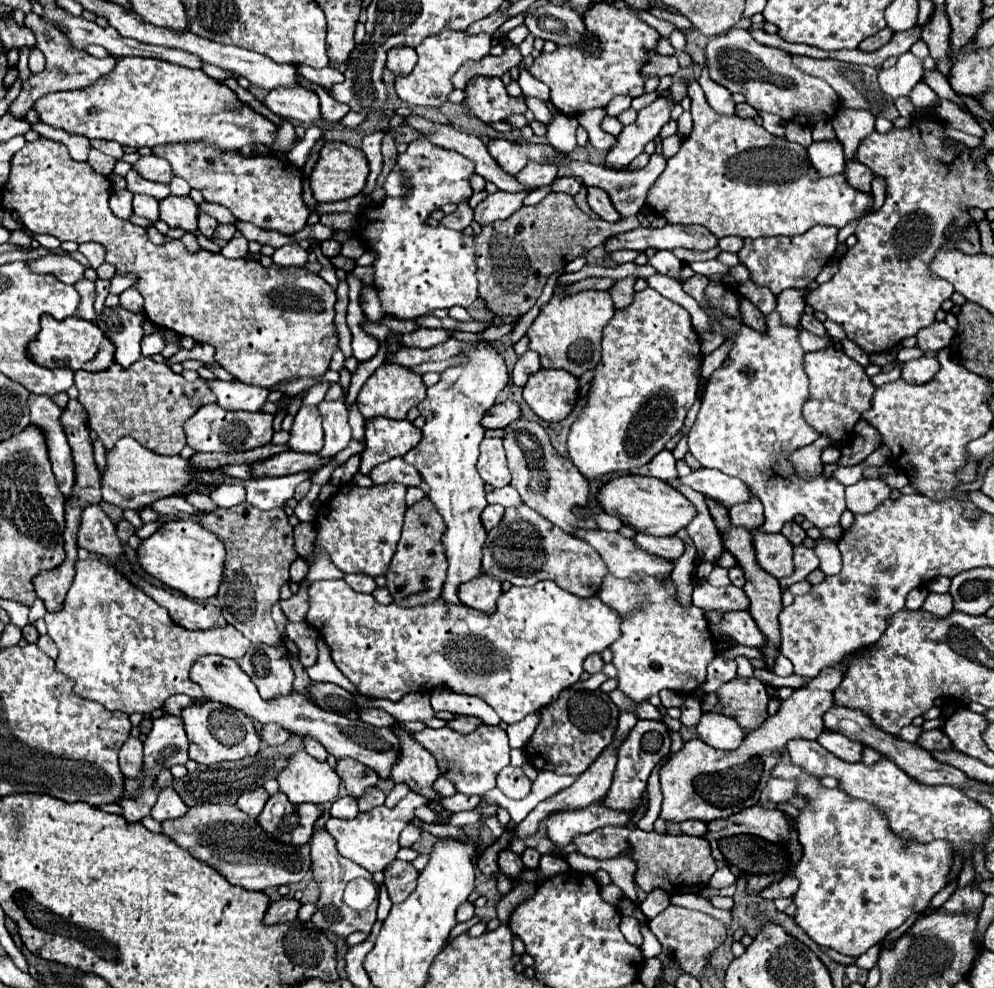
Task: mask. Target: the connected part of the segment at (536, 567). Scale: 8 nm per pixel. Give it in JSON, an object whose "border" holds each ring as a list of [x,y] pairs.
{"border":[[[527,505],[507,509],[501,523],[489,531],[483,549],[485,575],[497,581],[509,581],[511,585],[535,585],[543,579],[551,579],[561,589],[579,597],[595,595],[601,587],[603,577],[607,575],[607,567],[601,555],[593,547],[585,545],[581,539],[565,533],[563,529],[559,529],[559,533],[551,537],[551,521],[543,515],[525,521],[525,517],[529,515],[537,513]]]}

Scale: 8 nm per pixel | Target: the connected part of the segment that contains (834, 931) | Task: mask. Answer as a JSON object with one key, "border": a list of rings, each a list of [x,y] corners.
{"border":[[[783,751],[783,759],[771,775],[785,779],[797,777],[797,793],[813,799],[805,809],[801,809],[797,817],[803,859],[801,865],[797,865],[795,869],[799,889],[793,895],[793,903],[797,905],[795,921],[819,945],[835,949],[843,955],[863,955],[869,947],[877,945],[889,931],[897,929],[907,917],[925,911],[931,897],[947,885],[947,875],[951,867],[949,841],[931,841],[921,845],[913,839],[897,839],[887,829],[885,817],[881,817],[877,809],[873,809],[873,805],[865,805],[865,801],[857,801],[841,789],[821,787],[817,777],[809,777],[807,773],[801,773],[801,769],[793,767],[787,751]]]}

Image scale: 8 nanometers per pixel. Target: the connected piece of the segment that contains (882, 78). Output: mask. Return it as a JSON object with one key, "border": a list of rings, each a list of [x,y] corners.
{"border":[[[903,53],[895,67],[879,71],[879,87],[889,97],[907,97],[913,87],[923,79],[921,77],[923,61],[913,53]]]}

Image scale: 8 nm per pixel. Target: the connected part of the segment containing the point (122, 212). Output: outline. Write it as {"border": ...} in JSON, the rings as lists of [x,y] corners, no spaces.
{"border":[[[119,189],[119,191],[113,191],[109,199],[109,207],[119,219],[129,219],[133,215],[131,201],[133,201],[133,193],[129,193],[127,189]]]}

